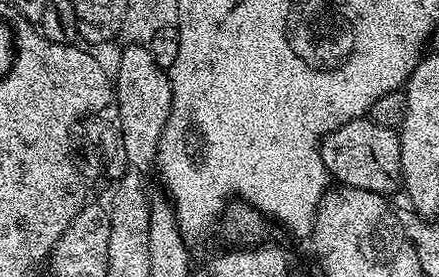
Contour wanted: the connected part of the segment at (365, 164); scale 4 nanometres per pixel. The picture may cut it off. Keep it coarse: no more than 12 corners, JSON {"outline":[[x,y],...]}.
{"outline":[[354,118],[319,143],[340,186],[401,186],[394,130]]}

